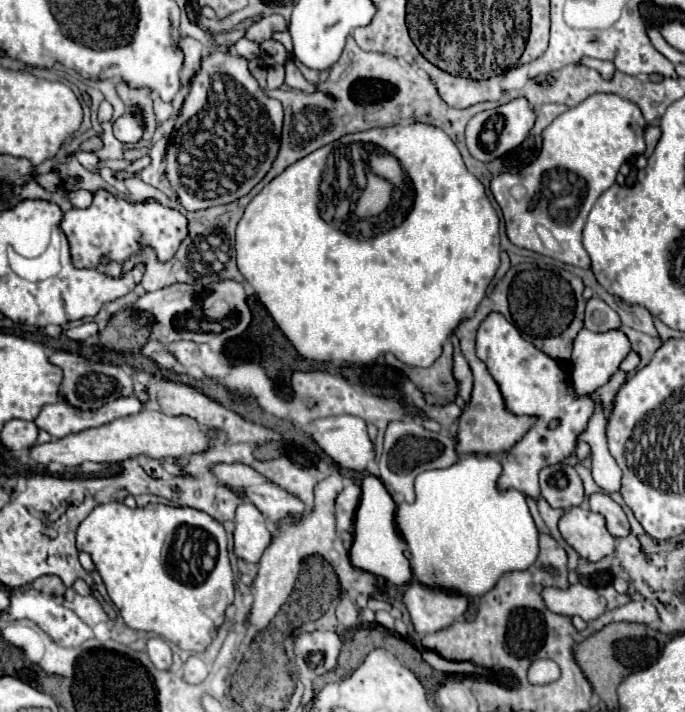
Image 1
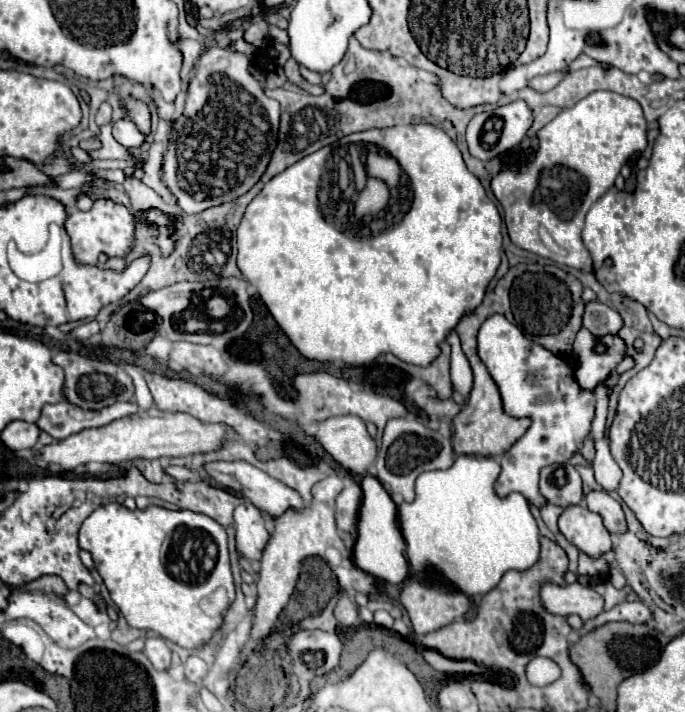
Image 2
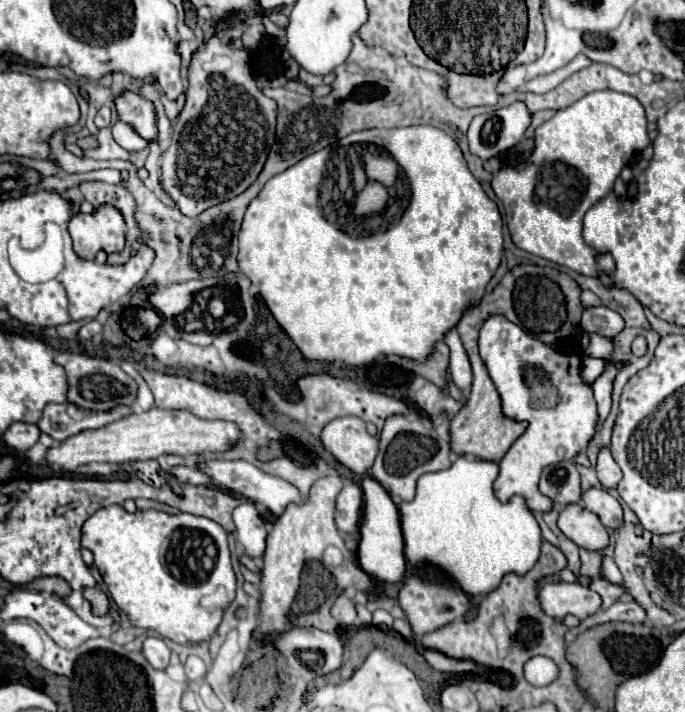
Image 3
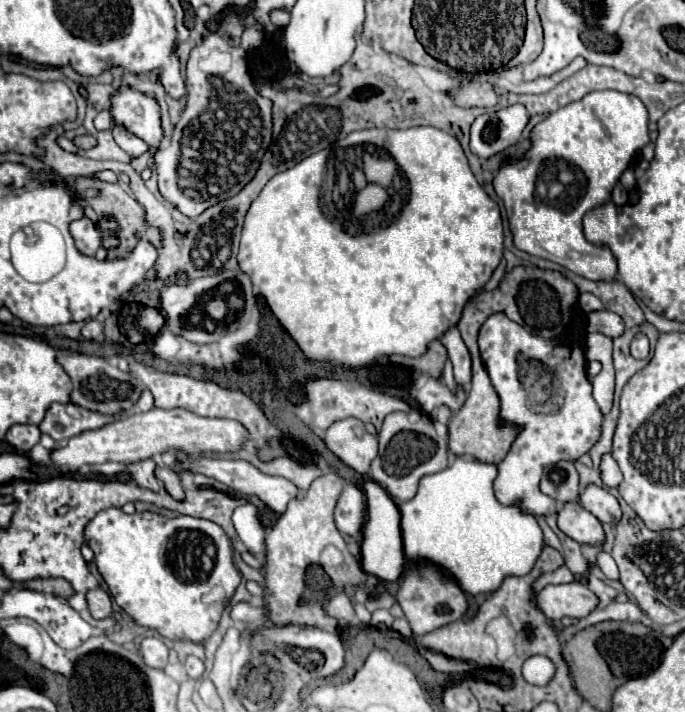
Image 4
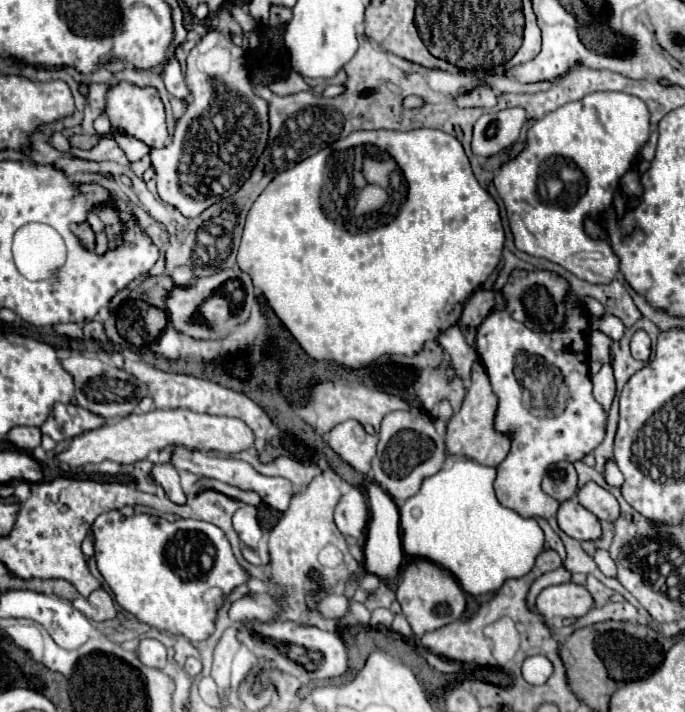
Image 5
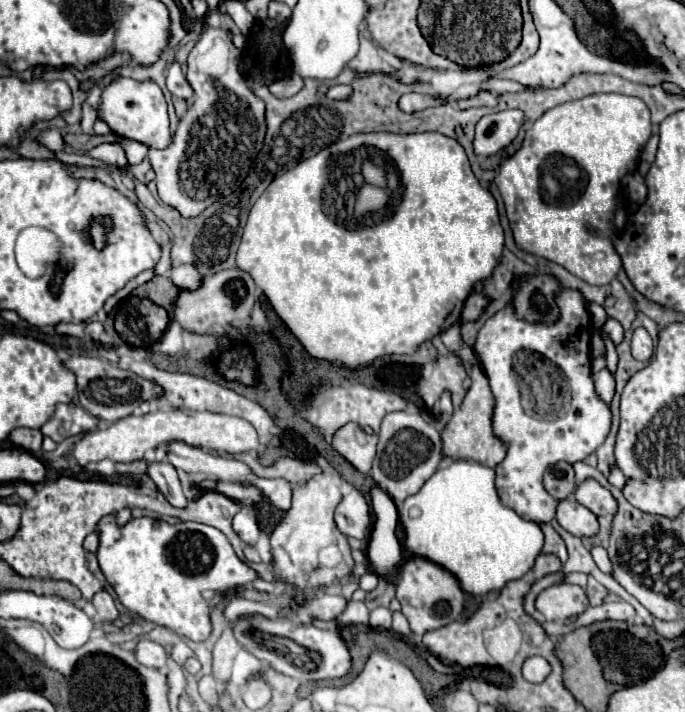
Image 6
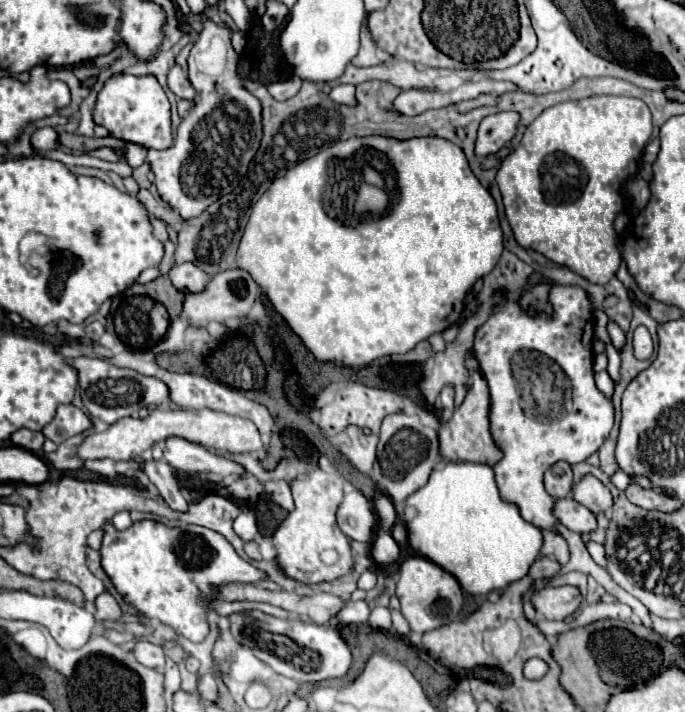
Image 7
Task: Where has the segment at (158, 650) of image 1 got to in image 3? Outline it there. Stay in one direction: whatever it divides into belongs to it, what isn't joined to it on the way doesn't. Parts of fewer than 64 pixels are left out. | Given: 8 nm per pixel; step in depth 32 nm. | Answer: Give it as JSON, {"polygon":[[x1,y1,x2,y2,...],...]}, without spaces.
{"polygon":[[146,638,142,644,142,654,150,662,152,668,164,670,170,660,170,648,162,638]]}

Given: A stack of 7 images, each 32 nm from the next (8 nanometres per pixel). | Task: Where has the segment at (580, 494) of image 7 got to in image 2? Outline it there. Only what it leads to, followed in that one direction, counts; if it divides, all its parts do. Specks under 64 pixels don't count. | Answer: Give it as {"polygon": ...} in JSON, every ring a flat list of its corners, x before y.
{"polygon":[[592,490,588,494,584,494,586,506,590,512,596,512,602,516,604,526,608,528,610,534,618,534,618,532,626,532,626,520,624,520,624,512,622,506,604,490]]}

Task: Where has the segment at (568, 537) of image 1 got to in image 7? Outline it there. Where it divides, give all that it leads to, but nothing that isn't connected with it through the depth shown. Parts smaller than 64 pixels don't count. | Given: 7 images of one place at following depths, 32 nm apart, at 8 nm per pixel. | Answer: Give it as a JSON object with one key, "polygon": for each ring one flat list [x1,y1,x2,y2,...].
{"polygon":[[572,496,556,500,554,516,560,520,562,526,566,526,568,530,574,530,578,534,588,534,596,528,594,514,580,502,576,502]]}

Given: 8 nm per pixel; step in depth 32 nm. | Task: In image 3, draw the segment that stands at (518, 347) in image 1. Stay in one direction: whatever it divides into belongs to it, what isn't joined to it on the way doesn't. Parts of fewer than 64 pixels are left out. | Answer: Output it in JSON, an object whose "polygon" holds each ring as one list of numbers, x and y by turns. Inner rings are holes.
{"polygon":[[494,314,482,324,478,348,490,372,490,378,498,394,502,396,504,416,516,422,528,422,524,434,512,444,506,456,498,462,500,474,494,482,496,498,500,502,508,502,512,496,522,496,530,512,540,512,540,514,550,512,554,508,552,500,548,500,548,496,540,494,538,490,542,468,572,460,574,456,582,454,588,448,588,442,596,436,598,408,592,396,592,388,584,384,580,376,582,354,574,344,574,340,572,344,568,344,568,348,552,348,550,344,532,338,526,330,522,330,502,314],[550,380,552,384,556,384,556,388,550,384],[548,404,556,404,556,406,548,408]]}

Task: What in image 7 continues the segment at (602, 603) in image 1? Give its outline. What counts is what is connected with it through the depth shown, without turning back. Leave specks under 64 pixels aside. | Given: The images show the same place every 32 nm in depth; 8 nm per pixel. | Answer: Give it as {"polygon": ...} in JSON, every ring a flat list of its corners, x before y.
{"polygon":[[544,586,542,590,536,590,532,594,532,606,538,614,542,614,546,620,564,620,574,610,578,610,580,604,580,592,572,586]]}

